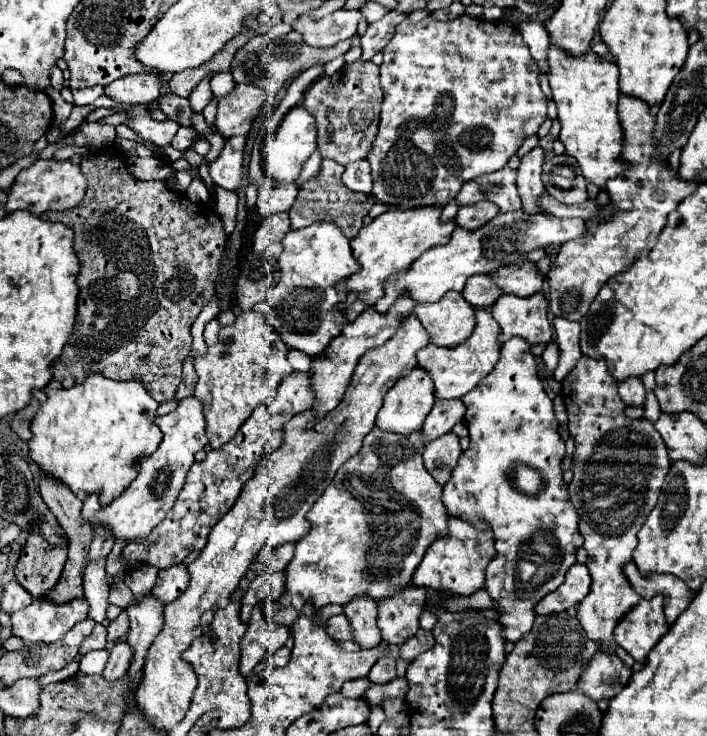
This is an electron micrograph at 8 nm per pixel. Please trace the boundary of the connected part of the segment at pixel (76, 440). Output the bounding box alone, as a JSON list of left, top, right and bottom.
[28,375,162,505]

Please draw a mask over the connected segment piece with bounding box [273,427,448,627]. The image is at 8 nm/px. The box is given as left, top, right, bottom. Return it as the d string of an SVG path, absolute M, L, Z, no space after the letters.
M374 427L366 435L362 449L338 469L332 485L306 513L310 531L296 541L294 557L286 565L285 591L278 600L286 608L273 617L274 622L291 627L308 603L314 609L320 609L330 603L346 605L358 597L380 601L410 585L410 579L430 543L448 535L448 513L442 503L442 487L424 469L422 451L424 443L420 431L410 437L402 437Z

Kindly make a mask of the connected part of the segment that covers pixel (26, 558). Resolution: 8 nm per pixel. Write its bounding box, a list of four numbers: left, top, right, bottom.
[14,531,66,597]

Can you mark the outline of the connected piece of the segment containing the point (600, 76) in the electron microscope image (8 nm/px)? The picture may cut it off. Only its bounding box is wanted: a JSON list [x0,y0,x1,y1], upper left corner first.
[548,45,628,191]

